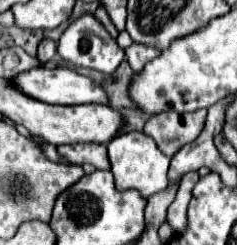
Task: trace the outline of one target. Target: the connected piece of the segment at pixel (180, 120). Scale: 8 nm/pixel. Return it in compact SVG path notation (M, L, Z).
M175 110L155 114L145 124L145 134L151 136L157 146L171 158L183 144L195 140L205 126L207 110L195 110L189 114L179 114Z

